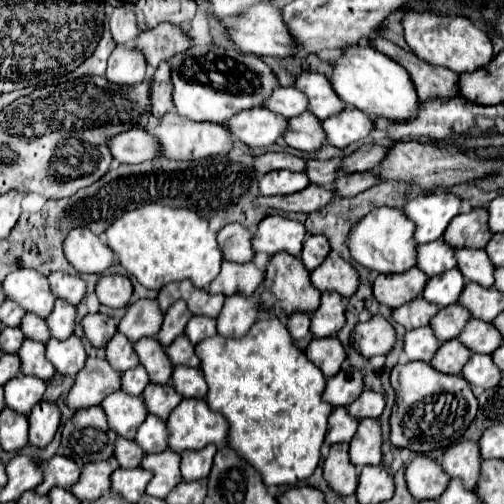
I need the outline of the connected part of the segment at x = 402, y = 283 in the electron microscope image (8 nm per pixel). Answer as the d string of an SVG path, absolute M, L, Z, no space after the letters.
M416 266L394 276L378 276L372 284L372 292L380 304L390 308L398 308L416 296L422 294L422 286L426 286L426 276Z

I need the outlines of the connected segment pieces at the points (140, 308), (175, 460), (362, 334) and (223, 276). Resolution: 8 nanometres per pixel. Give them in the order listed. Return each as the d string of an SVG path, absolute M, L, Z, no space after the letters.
M138 300L128 306L124 318L118 324L118 332L136 342L144 336L156 336L164 314L158 310L156 300Z
M164 450L158 454L144 454L140 468L150 470L154 478L146 486L146 494L156 498L166 498L166 494L182 482L180 476L180 456L172 450Z
M370 318L368 322L360 322L354 326L350 334L352 346L364 356L372 358L376 354L388 354L394 346L394 328L384 318Z
M230 260L222 262L220 274L214 278L214 282L208 286L210 294L240 294L240 296L252 296L258 286L262 284L262 270L254 266L254 262L248 264L236 264Z

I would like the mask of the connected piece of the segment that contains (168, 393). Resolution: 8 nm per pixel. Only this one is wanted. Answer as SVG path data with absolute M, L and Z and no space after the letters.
M148 384L146 390L142 392L142 398L144 398L148 412L162 418L162 420L168 420L170 412L182 402L178 398L178 394L174 394L174 388L170 384L164 384L164 386Z

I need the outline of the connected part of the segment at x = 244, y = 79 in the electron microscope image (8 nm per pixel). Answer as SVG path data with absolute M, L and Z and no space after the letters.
M212 44L192 46L172 58L174 106L178 114L198 122L228 122L234 114L248 108L262 108L272 90L278 88L278 78L272 68L254 54L242 54L234 48L216 48Z

